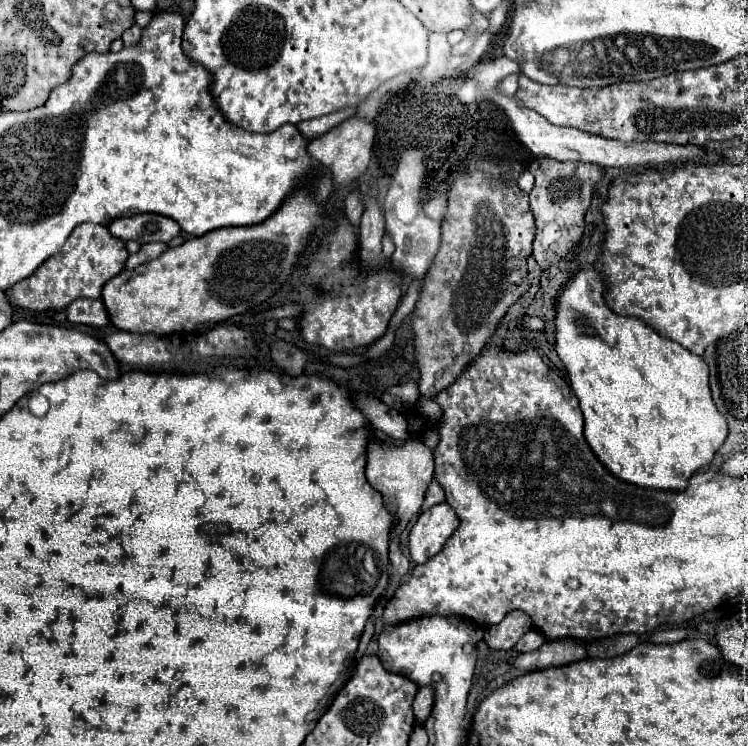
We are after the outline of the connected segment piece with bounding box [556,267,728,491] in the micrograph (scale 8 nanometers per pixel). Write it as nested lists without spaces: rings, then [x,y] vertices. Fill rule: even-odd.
[[[582,269],[580,273],[576,273],[572,277],[572,281],[568,281],[568,285],[562,289],[560,293],[560,301],[558,301],[558,309],[556,309],[556,351],[558,351],[558,357],[562,359],[562,363],[566,365],[568,369],[568,381],[570,381],[570,387],[574,391],[574,395],[578,397],[580,401],[580,409],[582,409],[582,415],[584,415],[584,437],[590,445],[590,449],[596,453],[598,461],[614,475],[614,477],[620,477],[622,481],[628,481],[632,485],[638,485],[638,487],[646,487],[646,489],[658,489],[658,491],[684,491],[688,487],[688,479],[702,467],[706,467],[714,453],[718,451],[718,447],[724,443],[726,435],[728,435],[728,425],[726,425],[726,419],[718,413],[714,401],[712,401],[712,395],[710,395],[710,387],[708,387],[708,365],[702,357],[690,353],[688,349],[684,349],[682,345],[674,343],[674,341],[668,341],[664,337],[660,337],[658,333],[654,333],[648,325],[644,325],[640,319],[636,317],[618,317],[614,315],[606,303],[604,303],[604,285],[600,281],[600,275],[596,271],[588,271]]]

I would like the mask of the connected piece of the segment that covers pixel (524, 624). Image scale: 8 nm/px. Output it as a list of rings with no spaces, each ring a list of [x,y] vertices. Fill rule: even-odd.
[[[512,611],[498,625],[484,631],[484,641],[490,649],[512,649],[528,629],[532,629],[532,619],[522,611]]]

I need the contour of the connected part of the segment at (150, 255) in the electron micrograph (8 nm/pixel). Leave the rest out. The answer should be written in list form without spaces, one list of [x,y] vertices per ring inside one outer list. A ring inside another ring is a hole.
[[[148,243],[148,245],[142,245],[138,253],[130,255],[130,259],[126,263],[126,269],[132,269],[132,267],[136,267],[140,263],[146,263],[150,259],[156,259],[166,249],[168,249],[168,245],[164,245],[164,243]]]

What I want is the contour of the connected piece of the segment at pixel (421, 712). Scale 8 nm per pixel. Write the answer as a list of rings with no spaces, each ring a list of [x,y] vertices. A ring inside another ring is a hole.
[[[432,685],[428,687],[420,687],[414,699],[414,715],[416,719],[424,725],[424,721],[430,717],[432,713],[432,705],[434,705],[434,689]]]

